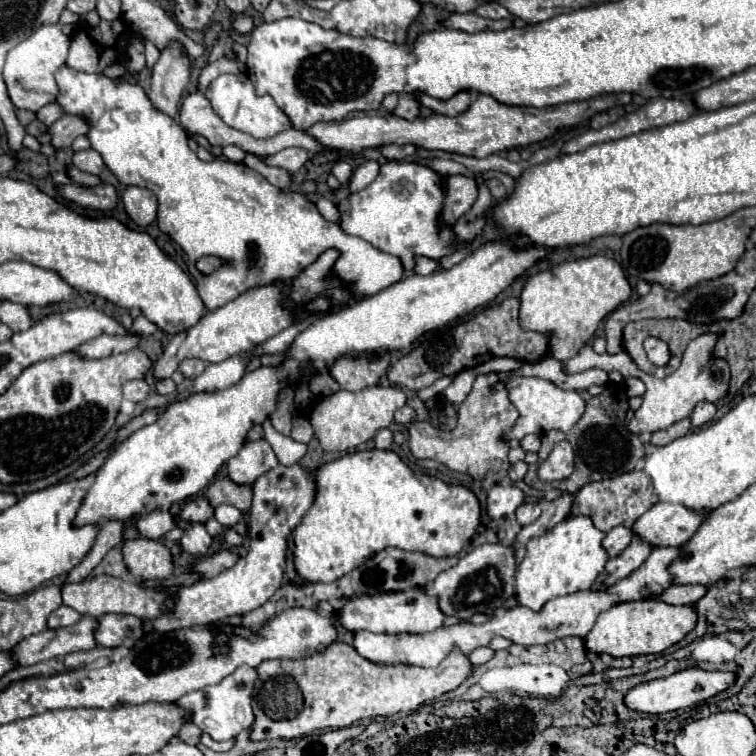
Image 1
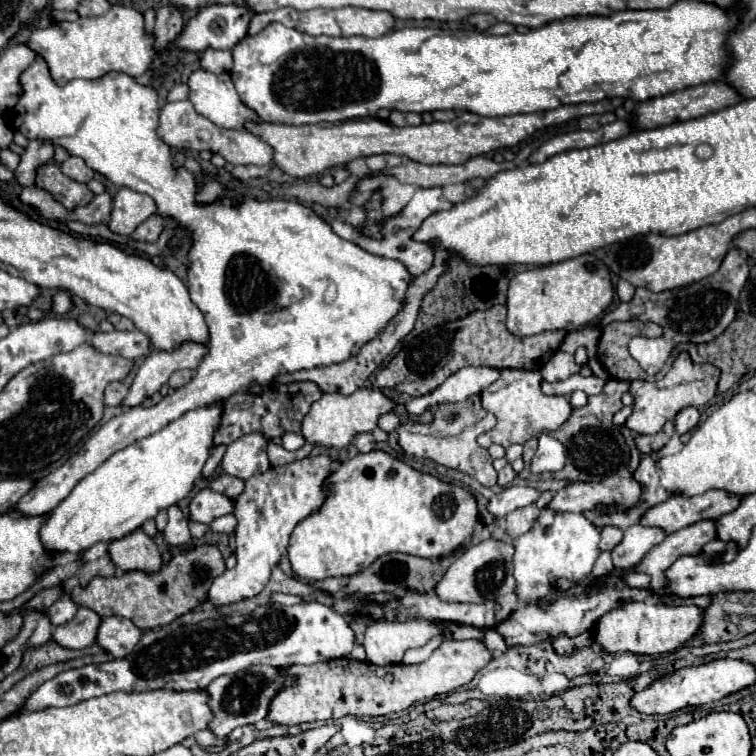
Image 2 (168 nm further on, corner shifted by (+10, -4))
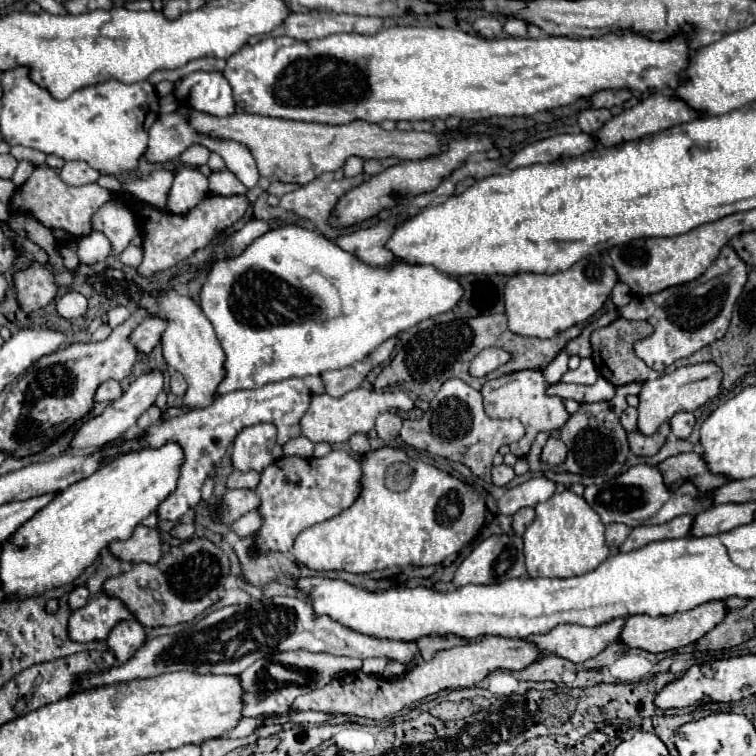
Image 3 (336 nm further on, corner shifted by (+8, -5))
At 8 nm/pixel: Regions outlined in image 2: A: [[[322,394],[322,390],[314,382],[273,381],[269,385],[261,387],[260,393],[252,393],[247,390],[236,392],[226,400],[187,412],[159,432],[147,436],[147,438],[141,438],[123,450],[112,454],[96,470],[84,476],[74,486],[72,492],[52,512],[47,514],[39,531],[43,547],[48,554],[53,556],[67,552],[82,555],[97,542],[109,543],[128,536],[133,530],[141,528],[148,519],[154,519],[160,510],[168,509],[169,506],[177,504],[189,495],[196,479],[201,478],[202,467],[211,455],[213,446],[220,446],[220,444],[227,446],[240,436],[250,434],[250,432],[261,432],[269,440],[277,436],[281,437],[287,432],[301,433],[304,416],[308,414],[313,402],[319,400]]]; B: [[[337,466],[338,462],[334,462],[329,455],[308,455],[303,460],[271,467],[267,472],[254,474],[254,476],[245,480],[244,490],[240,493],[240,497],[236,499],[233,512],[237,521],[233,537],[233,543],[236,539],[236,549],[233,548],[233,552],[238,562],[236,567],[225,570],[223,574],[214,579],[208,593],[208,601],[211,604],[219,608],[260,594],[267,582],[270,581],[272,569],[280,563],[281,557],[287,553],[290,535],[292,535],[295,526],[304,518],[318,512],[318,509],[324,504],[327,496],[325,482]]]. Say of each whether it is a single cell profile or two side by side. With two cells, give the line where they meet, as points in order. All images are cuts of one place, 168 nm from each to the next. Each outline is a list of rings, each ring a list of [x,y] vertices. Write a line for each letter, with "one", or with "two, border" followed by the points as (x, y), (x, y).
A: two, border (222, 401), (219, 423), (213, 432), (213, 445)
B: one

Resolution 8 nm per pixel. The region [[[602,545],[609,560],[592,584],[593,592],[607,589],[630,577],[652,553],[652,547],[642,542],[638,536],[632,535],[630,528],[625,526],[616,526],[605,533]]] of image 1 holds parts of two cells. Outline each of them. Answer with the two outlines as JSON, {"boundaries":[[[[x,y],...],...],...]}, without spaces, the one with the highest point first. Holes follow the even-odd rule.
{"boundaries":[[[[616,526],[612,530],[605,533],[602,545],[609,558],[619,556],[630,542],[632,542],[632,531],[625,526]]],[[[633,535],[632,542],[630,542],[629,546],[619,556],[609,558],[606,561],[602,572],[597,576],[591,589],[593,592],[597,592],[597,590],[614,586],[620,580],[625,580],[635,570],[642,567],[642,564],[646,562],[651,553],[652,547],[646,544],[646,542],[642,542],[638,536]]]]}

